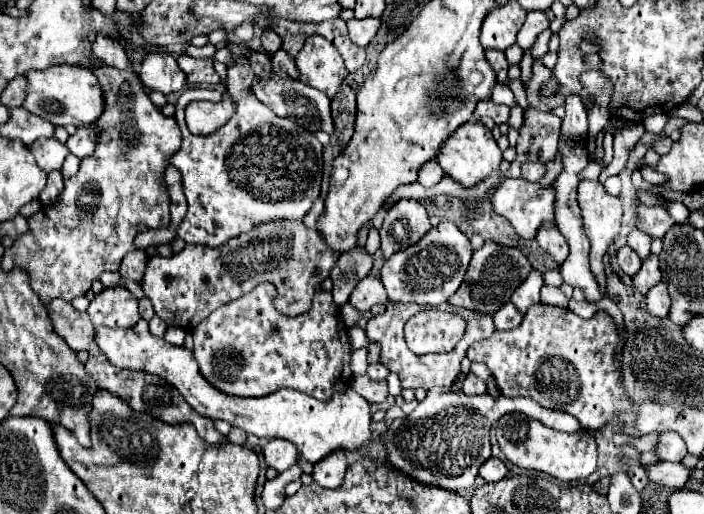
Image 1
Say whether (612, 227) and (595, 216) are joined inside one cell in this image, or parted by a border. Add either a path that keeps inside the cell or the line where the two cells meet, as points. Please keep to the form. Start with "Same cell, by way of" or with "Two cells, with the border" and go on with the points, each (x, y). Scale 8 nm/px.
Same cell, by way of (602, 225)

